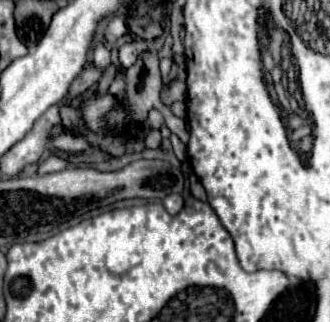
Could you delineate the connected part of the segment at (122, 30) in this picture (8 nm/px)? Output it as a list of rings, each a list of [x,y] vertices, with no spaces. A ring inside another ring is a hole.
[[[115,16],[115,18],[107,24],[107,28],[105,28],[105,38],[107,38],[109,42],[115,42],[115,40],[123,38],[125,34],[127,34],[125,22],[123,22],[123,18],[119,18],[119,16]]]

